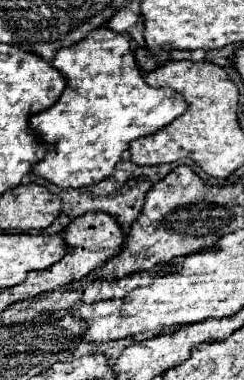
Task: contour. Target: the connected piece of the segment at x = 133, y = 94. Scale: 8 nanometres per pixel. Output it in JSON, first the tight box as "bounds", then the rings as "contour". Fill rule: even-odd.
{"bounds":[29,27,187,189],"contour":[[[107,27],[97,29],[97,33],[89,33],[89,37],[85,37],[85,41],[79,41],[77,45],[69,45],[65,49],[59,47],[51,61],[51,67],[65,75],[67,87],[53,107],[29,119],[31,131],[39,137],[41,143],[47,145],[47,153],[37,165],[33,165],[33,173],[63,189],[89,187],[103,181],[113,173],[115,163],[121,161],[131,141],[159,131],[161,127],[183,115],[187,109],[185,99],[179,93],[173,93],[173,89],[155,89],[143,81],[143,73],[139,71],[139,65],[131,51],[131,37],[125,33],[113,33]]]}

